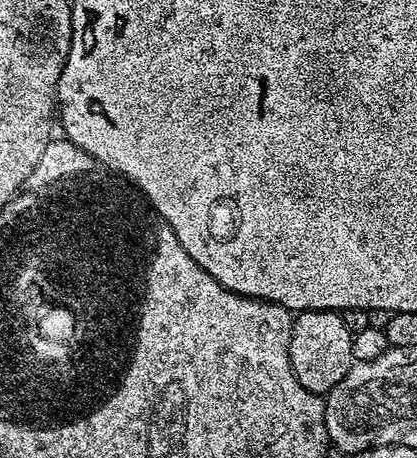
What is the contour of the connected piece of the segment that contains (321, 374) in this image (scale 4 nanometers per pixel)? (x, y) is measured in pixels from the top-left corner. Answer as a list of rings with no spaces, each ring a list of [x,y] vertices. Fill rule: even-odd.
[[[307,309],[290,322],[290,341],[286,344],[290,370],[300,388],[307,394],[325,395],[350,368],[350,339],[352,334],[338,322],[339,314],[329,309]]]

